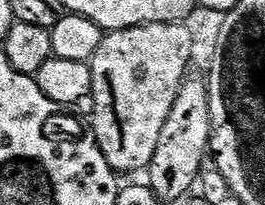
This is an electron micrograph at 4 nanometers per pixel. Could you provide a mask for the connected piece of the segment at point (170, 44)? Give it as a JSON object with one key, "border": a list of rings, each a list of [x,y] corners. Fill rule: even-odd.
{"border":[[[184,22],[179,23],[148,23],[138,27],[124,27],[121,31],[108,32],[102,38],[99,49],[93,54],[93,111],[92,134],[97,136],[97,144],[113,166],[114,171],[144,172],[152,158],[163,125],[167,123],[176,95],[186,76],[190,74],[189,62],[193,59],[193,35],[185,28]]]}

